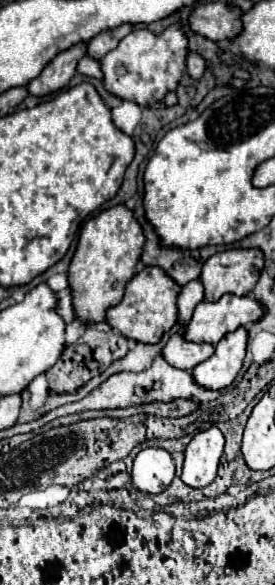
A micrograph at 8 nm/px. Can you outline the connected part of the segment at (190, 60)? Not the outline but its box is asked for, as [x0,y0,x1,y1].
[187,53,205,79]

